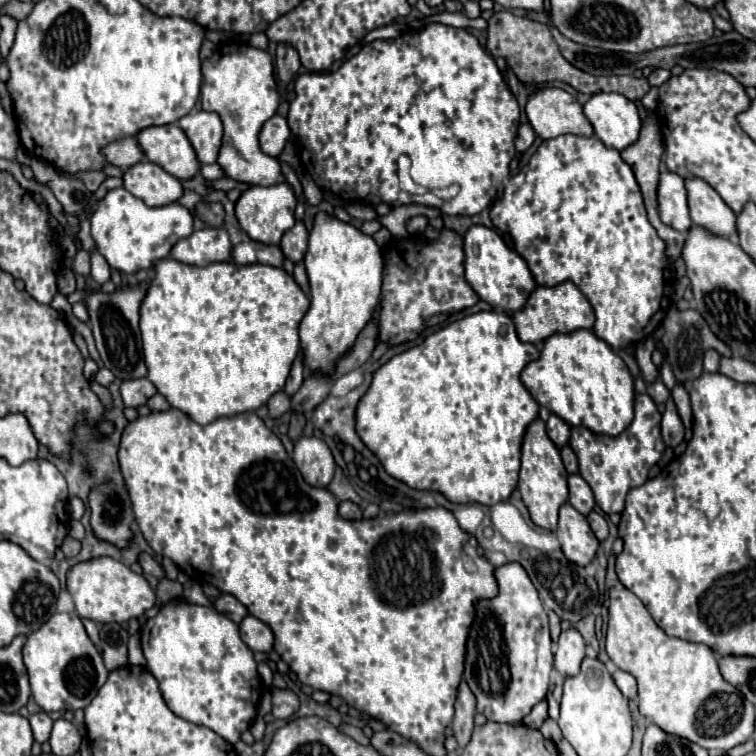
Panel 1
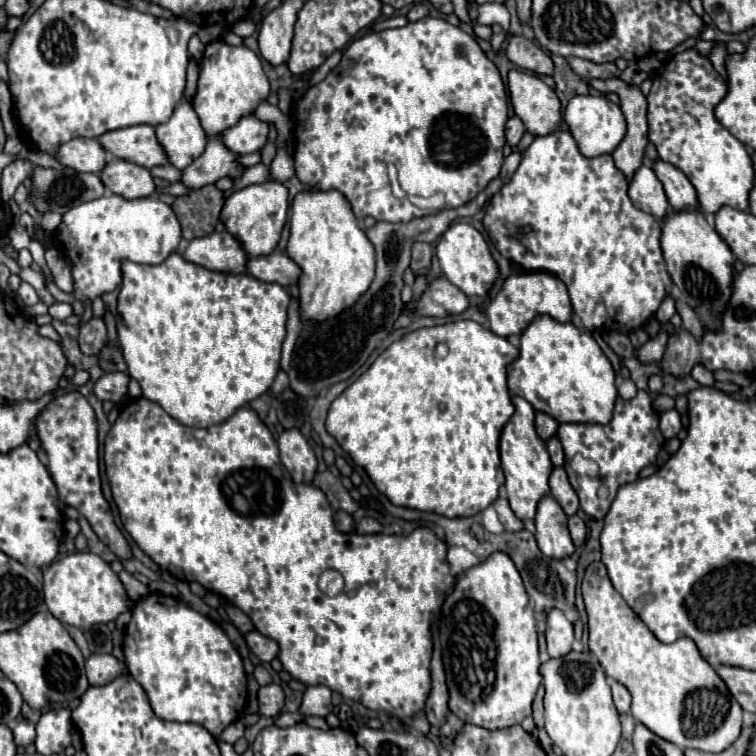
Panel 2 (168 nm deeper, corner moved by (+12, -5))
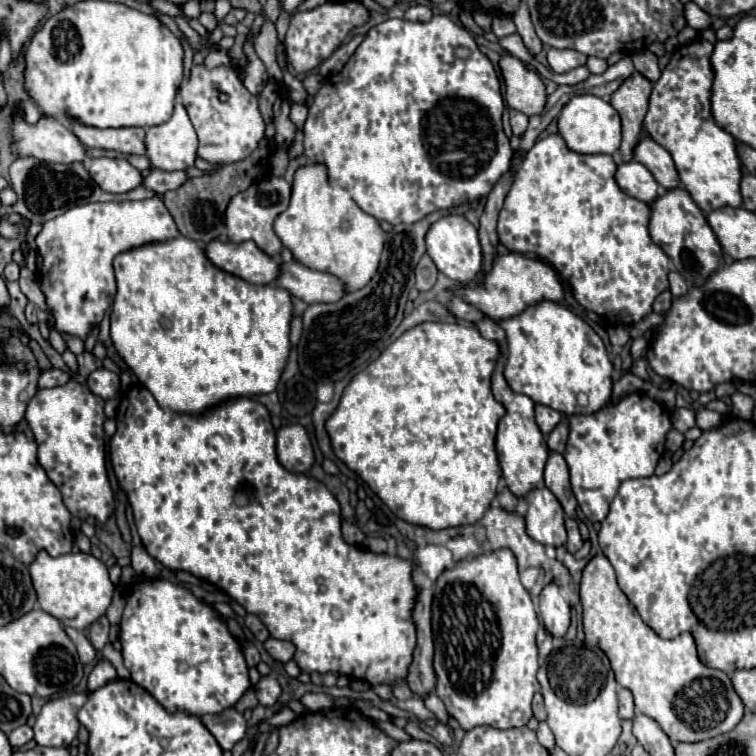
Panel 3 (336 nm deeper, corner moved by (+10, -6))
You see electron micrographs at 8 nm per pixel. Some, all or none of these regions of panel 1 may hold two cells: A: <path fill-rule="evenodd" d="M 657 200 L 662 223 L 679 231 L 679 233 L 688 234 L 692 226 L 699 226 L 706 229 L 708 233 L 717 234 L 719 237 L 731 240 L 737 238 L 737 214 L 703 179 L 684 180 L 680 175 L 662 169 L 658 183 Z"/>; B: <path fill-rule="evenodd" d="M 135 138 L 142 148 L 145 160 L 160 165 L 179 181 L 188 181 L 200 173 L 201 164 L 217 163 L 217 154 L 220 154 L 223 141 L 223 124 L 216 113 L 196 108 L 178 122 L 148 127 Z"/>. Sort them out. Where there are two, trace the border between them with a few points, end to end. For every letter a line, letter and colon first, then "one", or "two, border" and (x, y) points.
A: two, border (685, 180), (687, 207), (693, 225)
B: two, border (177, 122), (191, 144), (196, 158), (201, 163)

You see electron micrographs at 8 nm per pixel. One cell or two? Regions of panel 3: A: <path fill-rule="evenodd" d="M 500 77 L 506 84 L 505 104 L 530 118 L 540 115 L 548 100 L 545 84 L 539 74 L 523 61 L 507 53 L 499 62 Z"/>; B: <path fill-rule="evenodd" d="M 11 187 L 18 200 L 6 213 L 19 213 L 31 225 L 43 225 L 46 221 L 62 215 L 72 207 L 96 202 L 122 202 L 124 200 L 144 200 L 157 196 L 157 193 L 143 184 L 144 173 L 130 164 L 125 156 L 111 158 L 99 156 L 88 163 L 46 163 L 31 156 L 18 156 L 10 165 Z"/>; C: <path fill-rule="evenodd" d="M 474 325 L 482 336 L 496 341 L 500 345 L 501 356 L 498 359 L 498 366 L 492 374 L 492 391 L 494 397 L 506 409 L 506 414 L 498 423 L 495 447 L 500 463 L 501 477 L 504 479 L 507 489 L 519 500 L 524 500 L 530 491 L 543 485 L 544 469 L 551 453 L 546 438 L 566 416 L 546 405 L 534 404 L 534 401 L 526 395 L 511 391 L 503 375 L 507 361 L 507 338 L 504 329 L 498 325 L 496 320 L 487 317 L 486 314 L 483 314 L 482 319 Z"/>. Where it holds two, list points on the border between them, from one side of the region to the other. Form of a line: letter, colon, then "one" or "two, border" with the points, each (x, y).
A: one
B: two, border (86, 164), (89, 176), (107, 192), (127, 192), (143, 184)
C: two, border (535, 404), (534, 420), (545, 438)

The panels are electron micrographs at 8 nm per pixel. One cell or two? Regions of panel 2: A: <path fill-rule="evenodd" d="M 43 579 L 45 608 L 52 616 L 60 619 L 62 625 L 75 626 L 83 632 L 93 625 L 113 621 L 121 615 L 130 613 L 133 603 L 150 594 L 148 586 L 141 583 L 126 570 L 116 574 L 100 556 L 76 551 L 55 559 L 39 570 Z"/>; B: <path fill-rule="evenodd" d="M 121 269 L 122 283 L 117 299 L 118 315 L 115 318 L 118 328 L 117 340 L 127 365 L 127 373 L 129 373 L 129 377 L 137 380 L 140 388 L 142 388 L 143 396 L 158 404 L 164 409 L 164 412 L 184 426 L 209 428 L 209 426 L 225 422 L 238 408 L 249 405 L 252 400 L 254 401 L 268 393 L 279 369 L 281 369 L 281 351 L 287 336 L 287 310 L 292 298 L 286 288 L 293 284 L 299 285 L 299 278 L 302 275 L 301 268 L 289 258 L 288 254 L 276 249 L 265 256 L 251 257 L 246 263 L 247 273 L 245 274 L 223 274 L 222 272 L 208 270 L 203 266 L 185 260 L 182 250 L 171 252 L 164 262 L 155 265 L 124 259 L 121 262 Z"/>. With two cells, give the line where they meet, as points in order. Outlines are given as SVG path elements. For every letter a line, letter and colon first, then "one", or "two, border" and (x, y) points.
A: two, border (118, 574), (128, 597), (133, 602)
B: two, border (247, 273), (262, 281), (279, 283), (285, 288)

